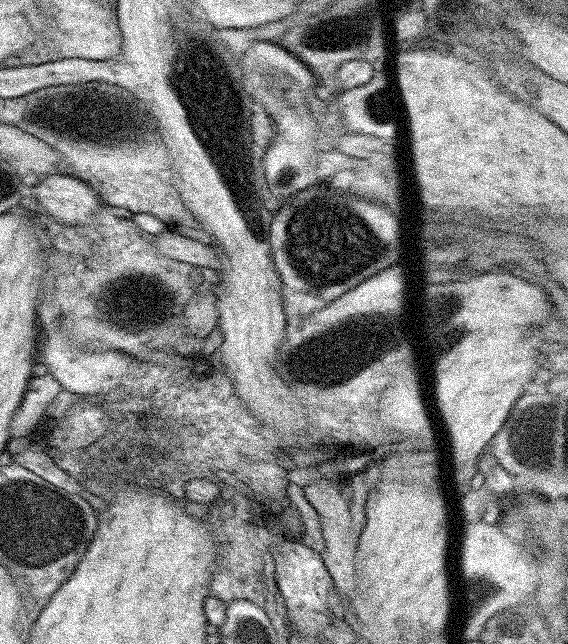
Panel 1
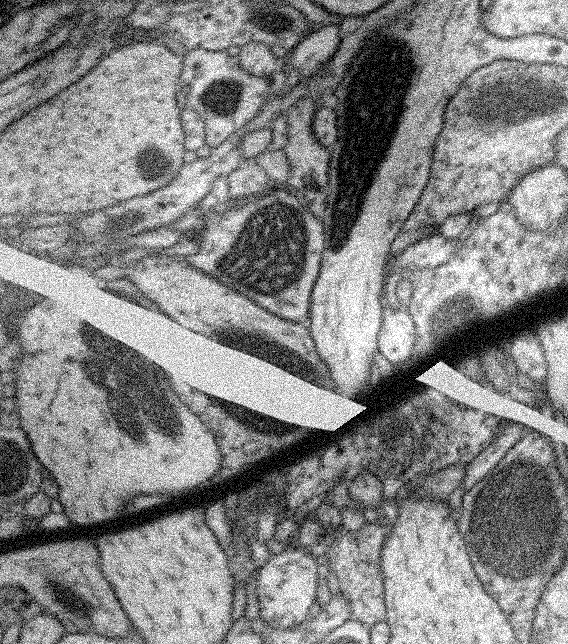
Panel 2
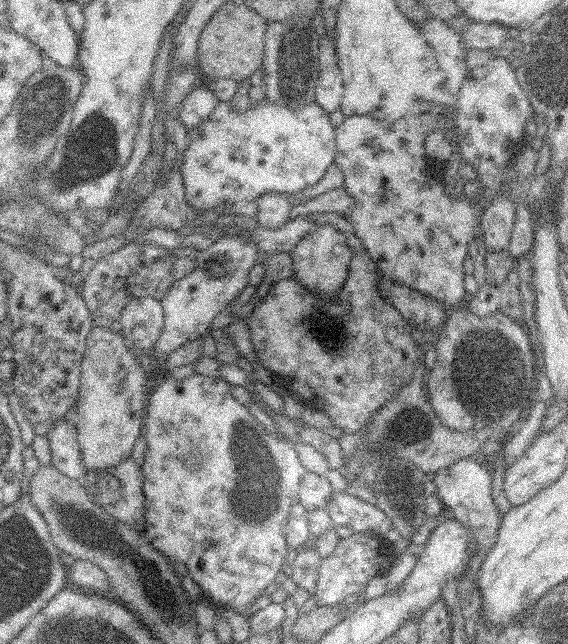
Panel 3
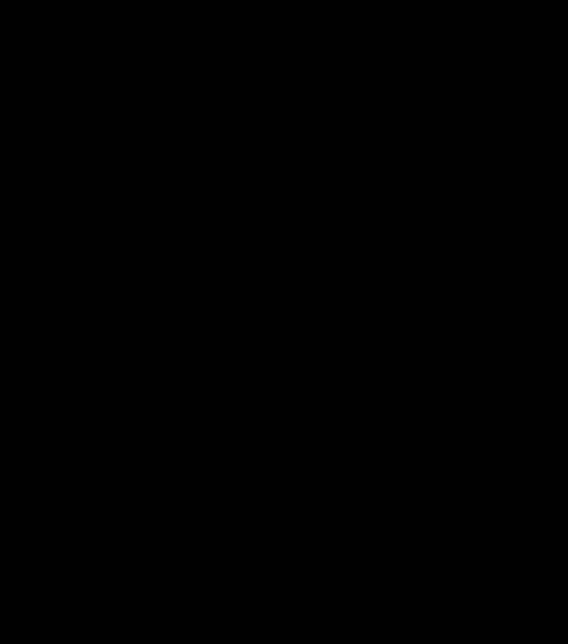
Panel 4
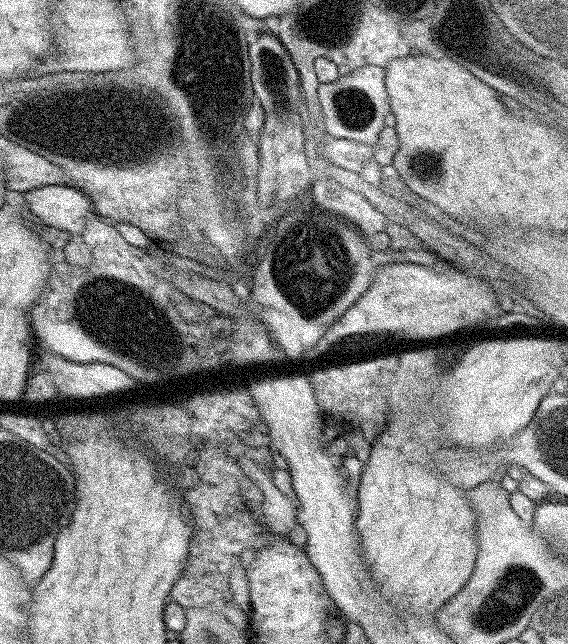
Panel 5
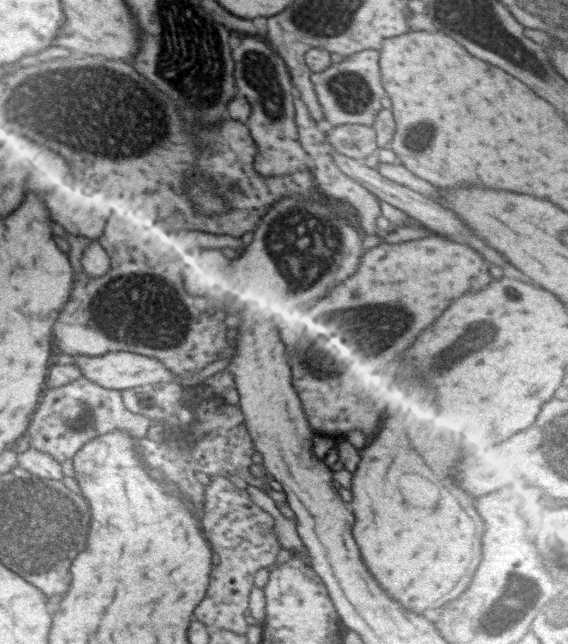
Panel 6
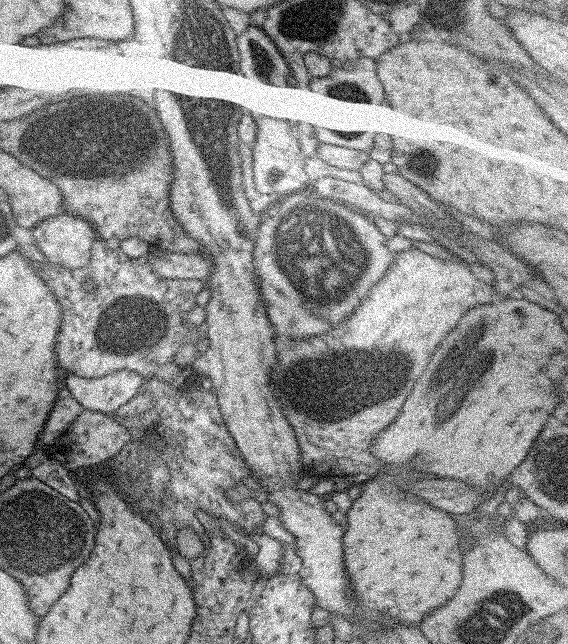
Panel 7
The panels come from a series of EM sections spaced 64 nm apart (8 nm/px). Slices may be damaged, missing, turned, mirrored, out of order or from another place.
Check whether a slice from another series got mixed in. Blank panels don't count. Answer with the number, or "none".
3

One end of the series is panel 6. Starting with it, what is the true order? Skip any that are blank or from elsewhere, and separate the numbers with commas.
6, 5, 7, 1, 2

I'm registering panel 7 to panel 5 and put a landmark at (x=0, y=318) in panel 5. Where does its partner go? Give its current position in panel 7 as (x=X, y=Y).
(x=29, y=358)

